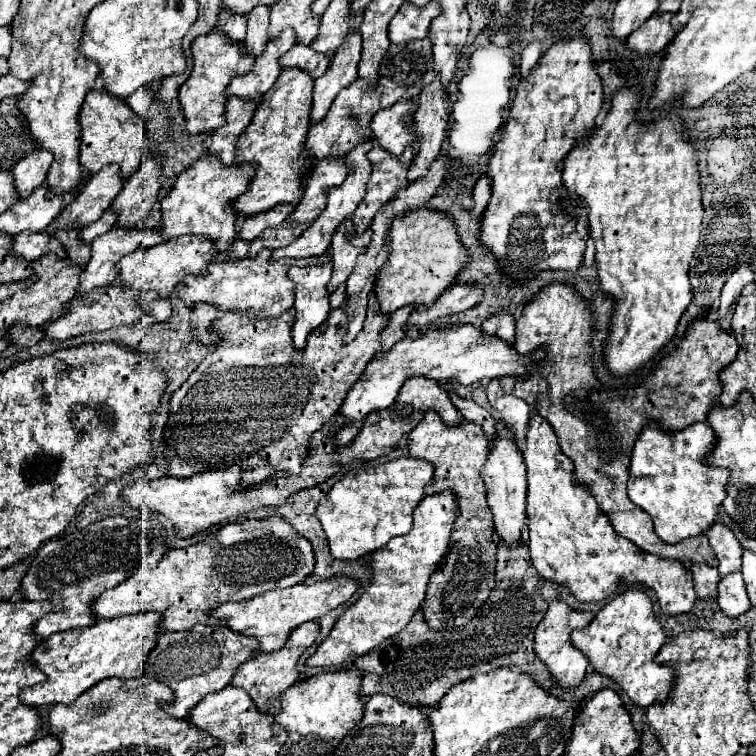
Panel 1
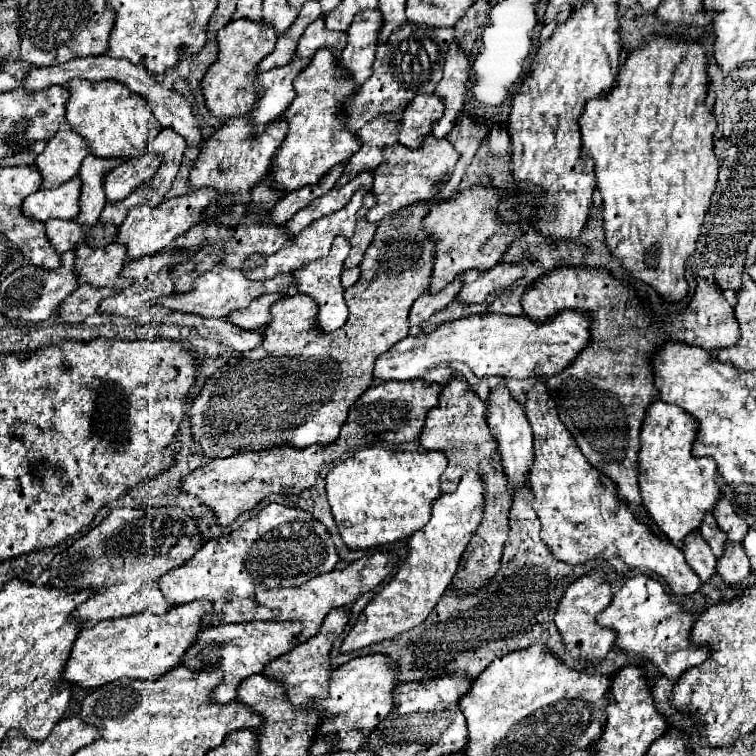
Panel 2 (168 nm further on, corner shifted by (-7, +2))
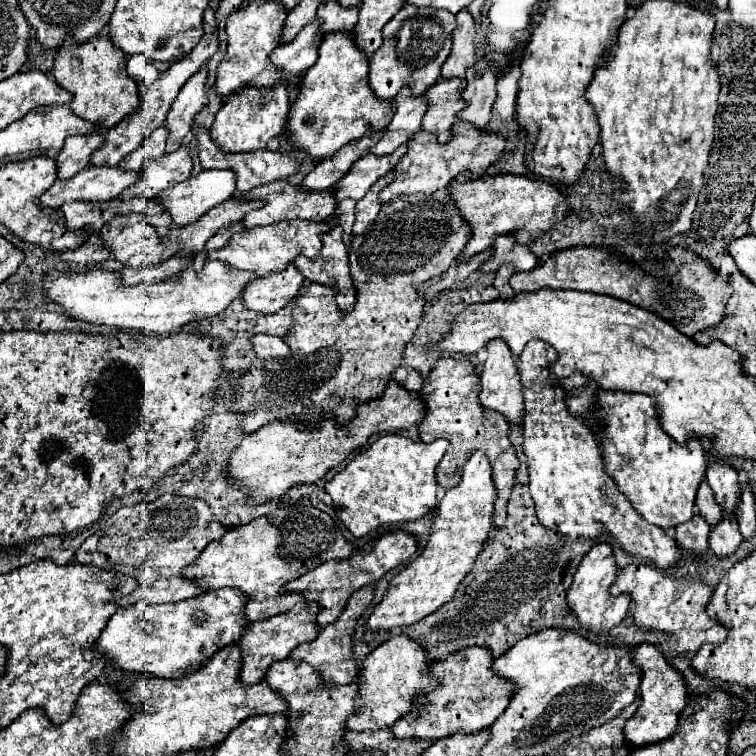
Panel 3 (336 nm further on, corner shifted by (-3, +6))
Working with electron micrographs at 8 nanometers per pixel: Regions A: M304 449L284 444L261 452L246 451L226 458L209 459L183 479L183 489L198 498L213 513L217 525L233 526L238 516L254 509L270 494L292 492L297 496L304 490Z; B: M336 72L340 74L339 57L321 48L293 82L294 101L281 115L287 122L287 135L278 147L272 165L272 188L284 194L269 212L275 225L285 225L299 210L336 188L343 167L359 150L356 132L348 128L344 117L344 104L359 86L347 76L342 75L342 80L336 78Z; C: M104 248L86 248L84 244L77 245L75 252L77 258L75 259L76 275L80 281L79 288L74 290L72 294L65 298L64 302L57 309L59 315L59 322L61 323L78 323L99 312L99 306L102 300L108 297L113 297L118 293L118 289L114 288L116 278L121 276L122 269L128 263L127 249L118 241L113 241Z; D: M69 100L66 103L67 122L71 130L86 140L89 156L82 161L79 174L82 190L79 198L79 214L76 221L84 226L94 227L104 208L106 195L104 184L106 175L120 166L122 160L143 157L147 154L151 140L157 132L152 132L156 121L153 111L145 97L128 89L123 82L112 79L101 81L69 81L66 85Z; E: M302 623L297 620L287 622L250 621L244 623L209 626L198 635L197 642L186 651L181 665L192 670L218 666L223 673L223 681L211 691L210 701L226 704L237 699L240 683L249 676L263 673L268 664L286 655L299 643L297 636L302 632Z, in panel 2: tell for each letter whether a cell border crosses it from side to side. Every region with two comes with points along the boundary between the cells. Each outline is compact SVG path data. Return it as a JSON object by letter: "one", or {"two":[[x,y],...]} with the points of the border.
{"A":"one","B":{"two":[[346,161],[344,160],[334,165],[315,183],[284,194]]},"C":{"two":[[80,282],[82,281],[91,286],[113,287]]},"D":{"two":[[89,153],[91,152],[99,157],[113,157],[121,160]]},"E":"one"}

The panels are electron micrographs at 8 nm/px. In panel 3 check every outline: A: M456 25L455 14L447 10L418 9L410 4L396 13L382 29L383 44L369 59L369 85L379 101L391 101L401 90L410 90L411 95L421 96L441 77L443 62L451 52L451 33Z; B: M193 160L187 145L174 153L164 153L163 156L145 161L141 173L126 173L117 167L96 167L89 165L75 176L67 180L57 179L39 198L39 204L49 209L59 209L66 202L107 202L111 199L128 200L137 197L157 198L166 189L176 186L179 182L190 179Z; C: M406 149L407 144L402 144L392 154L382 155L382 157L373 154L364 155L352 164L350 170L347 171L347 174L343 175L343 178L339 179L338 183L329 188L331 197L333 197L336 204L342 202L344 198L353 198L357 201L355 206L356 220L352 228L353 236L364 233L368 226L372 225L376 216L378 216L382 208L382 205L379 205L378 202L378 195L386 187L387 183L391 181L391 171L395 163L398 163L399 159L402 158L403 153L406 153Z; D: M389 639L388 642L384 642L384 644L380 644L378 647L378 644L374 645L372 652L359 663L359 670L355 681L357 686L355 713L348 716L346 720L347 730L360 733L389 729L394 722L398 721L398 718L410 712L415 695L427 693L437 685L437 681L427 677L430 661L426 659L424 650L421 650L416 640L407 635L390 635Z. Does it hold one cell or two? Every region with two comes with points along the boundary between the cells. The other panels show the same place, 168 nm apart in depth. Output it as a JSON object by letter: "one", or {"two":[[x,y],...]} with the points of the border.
{"A":"one","B":{"two":[[139,173],[135,180],[116,198]]},"C":{"two":[[390,173],[388,172],[380,177],[357,201]]},"D":"one"}

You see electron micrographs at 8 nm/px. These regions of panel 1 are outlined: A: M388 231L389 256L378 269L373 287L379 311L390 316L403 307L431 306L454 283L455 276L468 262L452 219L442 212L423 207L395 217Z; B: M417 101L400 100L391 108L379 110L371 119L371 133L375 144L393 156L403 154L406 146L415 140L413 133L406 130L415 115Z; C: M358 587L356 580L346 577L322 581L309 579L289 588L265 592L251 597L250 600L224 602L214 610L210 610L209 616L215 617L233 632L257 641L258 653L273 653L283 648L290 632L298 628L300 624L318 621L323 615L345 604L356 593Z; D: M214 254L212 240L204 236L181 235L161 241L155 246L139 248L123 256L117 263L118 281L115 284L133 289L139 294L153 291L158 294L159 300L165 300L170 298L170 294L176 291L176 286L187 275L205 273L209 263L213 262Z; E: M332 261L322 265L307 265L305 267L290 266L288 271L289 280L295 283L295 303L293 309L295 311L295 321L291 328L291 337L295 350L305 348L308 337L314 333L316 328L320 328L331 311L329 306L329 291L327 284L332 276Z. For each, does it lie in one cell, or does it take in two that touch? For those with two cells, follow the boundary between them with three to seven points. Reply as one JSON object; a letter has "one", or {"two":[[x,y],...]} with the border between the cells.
{"A":"one","B":"one","C":"one","D":"one","E":"one"}

